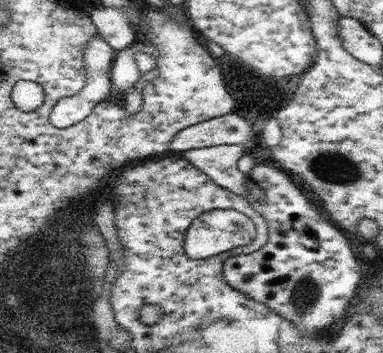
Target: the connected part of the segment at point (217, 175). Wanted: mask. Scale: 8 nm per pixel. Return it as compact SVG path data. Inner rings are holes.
M211 145L201 149L189 149L173 157L183 157L193 167L201 169L215 185L229 189L241 197L247 197L245 179L247 175L237 171L237 159L243 157L247 145Z

